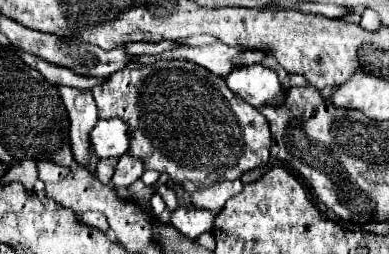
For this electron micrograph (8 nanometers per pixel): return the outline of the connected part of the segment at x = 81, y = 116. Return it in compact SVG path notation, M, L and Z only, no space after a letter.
M58 84L56 86L60 92L60 100L66 106L68 112L68 120L70 120L70 146L74 152L74 158L80 164L88 162L90 150L88 150L88 130L92 130L92 126L98 120L98 110L92 98L90 90L76 90L72 86L64 86Z

